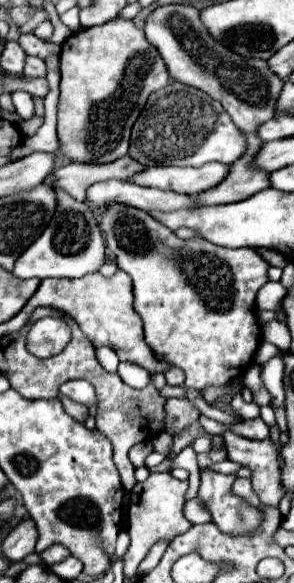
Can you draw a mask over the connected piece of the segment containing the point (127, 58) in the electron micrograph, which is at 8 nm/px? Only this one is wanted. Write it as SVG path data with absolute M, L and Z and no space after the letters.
M114 19L98 27L82 29L62 43L60 51L60 99L58 99L58 155L68 157L74 163L104 165L112 163L128 153L130 129L146 105L150 93L166 87L170 75L166 71L160 53L146 41L144 31L138 29L132 21Z

